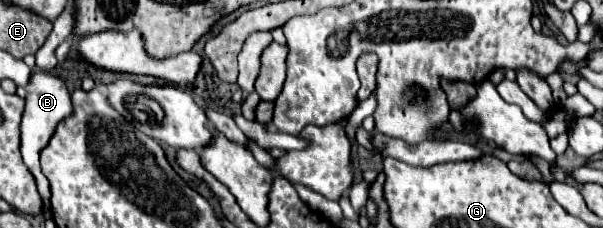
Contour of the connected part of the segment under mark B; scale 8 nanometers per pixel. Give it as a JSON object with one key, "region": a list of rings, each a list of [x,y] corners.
{"region":[[[51,71],[31,73],[25,89],[27,89],[27,95],[25,95],[25,113],[23,113],[23,121],[21,121],[21,155],[23,155],[23,163],[27,165],[27,169],[33,173],[33,177],[37,181],[37,189],[39,189],[39,195],[43,197],[43,203],[47,205],[51,193],[49,193],[47,177],[41,173],[41,167],[39,167],[39,153],[49,143],[51,135],[55,133],[57,123],[61,119],[65,119],[67,115],[71,115],[71,99],[69,99],[65,81],[59,79],[59,75],[55,75]]]}

